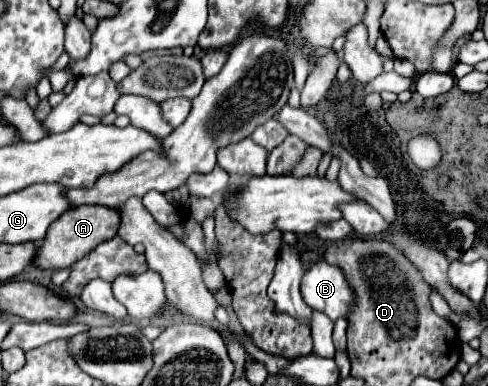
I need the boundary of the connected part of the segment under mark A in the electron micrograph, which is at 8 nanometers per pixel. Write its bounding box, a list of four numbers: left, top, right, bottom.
[35,205,121,269]

